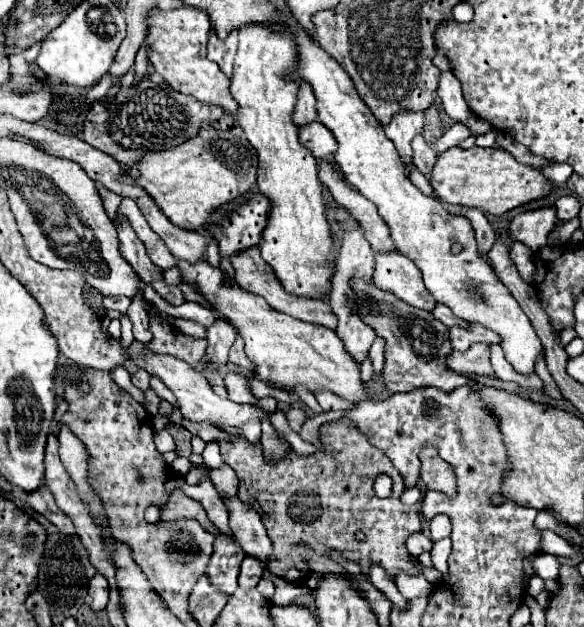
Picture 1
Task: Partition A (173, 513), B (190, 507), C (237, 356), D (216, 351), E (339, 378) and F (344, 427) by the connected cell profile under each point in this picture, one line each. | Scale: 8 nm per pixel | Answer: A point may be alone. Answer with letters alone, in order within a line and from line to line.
A B
C
D
E
F

